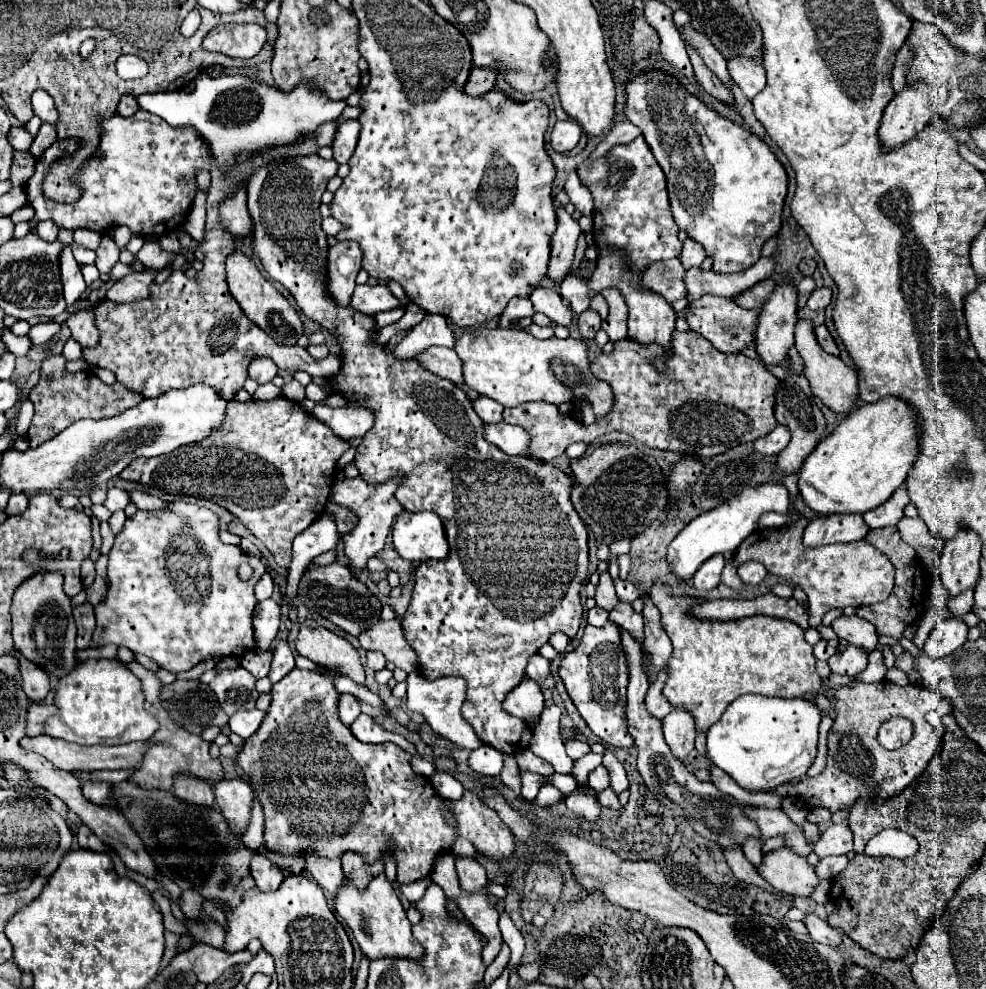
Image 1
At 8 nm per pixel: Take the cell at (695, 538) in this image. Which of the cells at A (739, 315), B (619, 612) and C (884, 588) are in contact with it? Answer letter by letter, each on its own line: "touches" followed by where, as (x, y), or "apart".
A: apart
B: apart
C: touches (745, 539)

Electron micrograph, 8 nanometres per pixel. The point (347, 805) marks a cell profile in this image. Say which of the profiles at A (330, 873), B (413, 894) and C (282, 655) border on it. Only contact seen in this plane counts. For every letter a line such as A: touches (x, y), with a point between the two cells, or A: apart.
A: touches (322, 856)
B: touches (415, 880)
C: touches (283, 676)

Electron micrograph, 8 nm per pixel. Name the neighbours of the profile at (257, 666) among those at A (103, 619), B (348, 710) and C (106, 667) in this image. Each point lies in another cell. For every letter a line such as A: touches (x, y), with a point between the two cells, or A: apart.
A: touches (247, 652)
B: apart
C: apart

